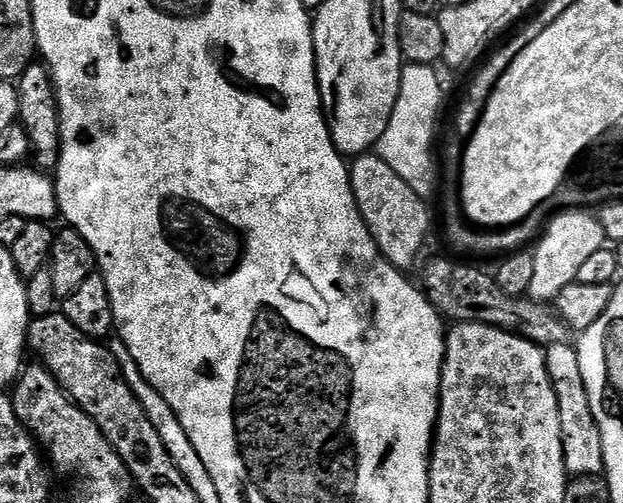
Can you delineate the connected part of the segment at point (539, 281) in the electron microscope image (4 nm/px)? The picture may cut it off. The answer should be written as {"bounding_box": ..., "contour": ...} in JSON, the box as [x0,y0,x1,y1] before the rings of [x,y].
{"bounding_box":[528,208,606,300],"contour":[[[572,208],[555,215],[547,223],[535,246],[534,280],[530,280],[528,294],[537,300],[554,300],[562,292],[562,288],[576,281],[578,268],[582,268],[584,261],[593,252],[605,249],[606,239],[600,219],[595,213]]]}

